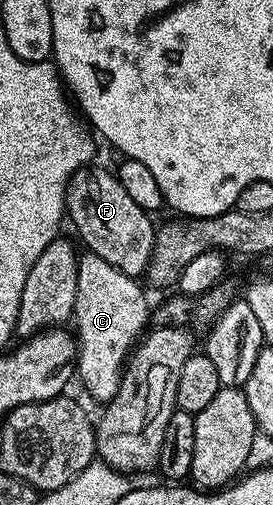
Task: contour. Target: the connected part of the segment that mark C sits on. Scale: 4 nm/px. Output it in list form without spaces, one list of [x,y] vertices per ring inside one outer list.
[[[86,250],[79,255],[72,317],[72,324],[78,327],[76,376],[94,400],[108,402],[114,397],[122,381],[122,369],[151,323],[152,307],[138,283],[95,252]]]

